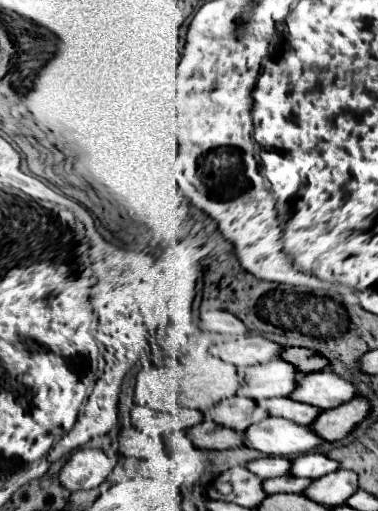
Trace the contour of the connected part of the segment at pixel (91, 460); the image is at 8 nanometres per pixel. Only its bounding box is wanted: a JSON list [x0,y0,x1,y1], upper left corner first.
[58,450,114,490]

